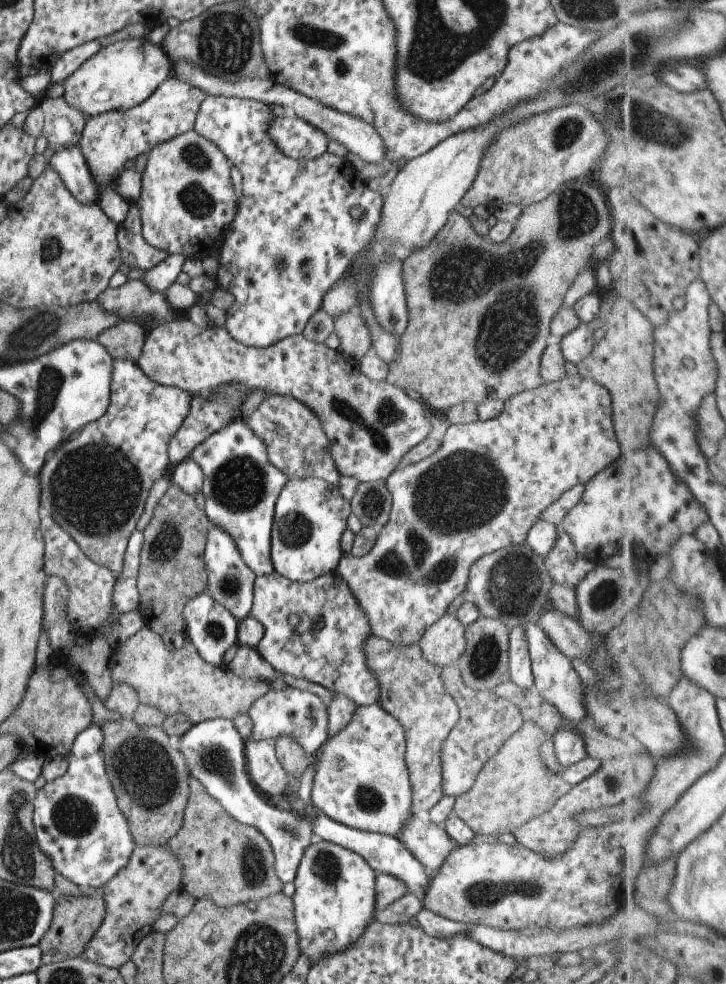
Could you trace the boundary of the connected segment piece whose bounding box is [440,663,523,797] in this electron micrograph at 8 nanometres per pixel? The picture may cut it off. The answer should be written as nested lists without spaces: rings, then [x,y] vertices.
[[[456,663],[444,666],[440,672],[444,689],[451,695],[458,708],[458,719],[455,726],[448,732],[446,740],[441,746],[440,759],[442,760],[442,792],[447,797],[459,796],[471,785],[474,778],[487,759],[490,759],[501,745],[522,725],[521,711],[510,701],[495,694],[493,690],[475,690],[468,687],[460,677]]]

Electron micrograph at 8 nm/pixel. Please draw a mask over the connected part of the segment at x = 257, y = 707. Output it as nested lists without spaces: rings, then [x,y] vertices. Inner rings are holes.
[[[288,685],[284,690],[269,689],[265,696],[255,700],[247,714],[252,720],[251,739],[257,741],[287,736],[297,742],[309,758],[328,736],[328,714],[322,700],[317,695]]]

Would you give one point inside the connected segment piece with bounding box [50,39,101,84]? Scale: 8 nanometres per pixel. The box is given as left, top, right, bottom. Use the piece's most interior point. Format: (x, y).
(67, 62)

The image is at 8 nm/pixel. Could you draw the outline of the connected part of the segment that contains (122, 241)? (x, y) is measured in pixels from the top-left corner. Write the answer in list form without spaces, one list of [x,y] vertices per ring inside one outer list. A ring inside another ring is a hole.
[[[135,202],[128,205],[127,214],[116,232],[116,243],[120,252],[120,262],[129,268],[137,267],[146,271],[167,255],[143,238],[139,209]]]

